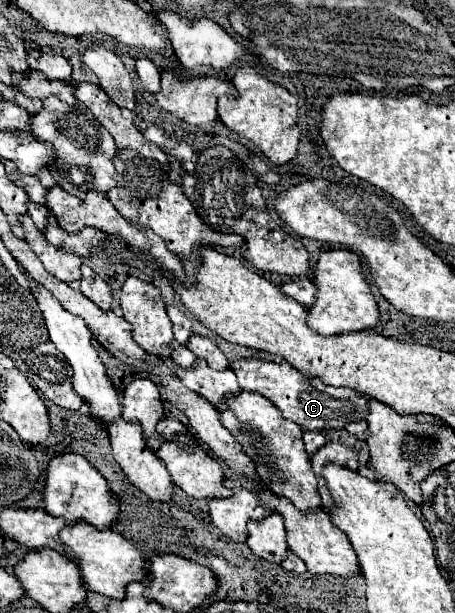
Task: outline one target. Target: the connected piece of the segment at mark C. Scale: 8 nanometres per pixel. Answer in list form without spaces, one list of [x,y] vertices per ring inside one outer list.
[[[240,359],[238,363],[230,365],[238,377],[238,383],[244,391],[260,393],[262,397],[270,399],[280,411],[282,417],[296,421],[302,429],[308,431],[332,431],[344,429],[352,421],[366,421],[370,415],[368,399],[352,389],[346,387],[330,387],[318,379],[304,377],[298,369],[290,367],[290,363],[280,361],[256,361],[256,359]]]

